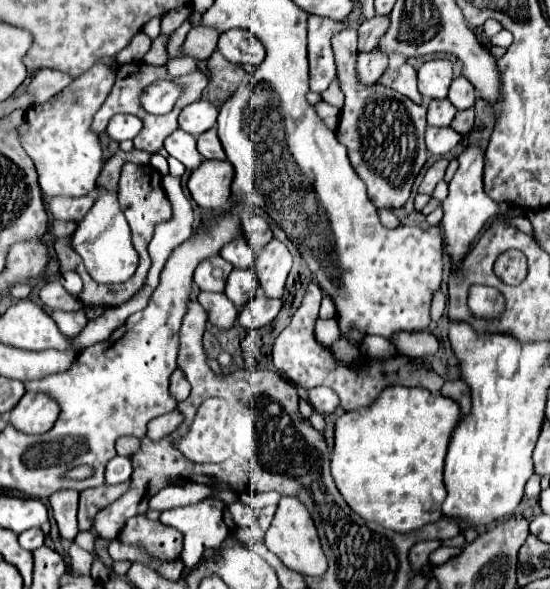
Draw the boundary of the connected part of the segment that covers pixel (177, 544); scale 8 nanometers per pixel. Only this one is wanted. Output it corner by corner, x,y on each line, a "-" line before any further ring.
145,515
129,519
119,539
125,545
141,547
155,561
175,561
183,551
183,533
159,521
149,521

